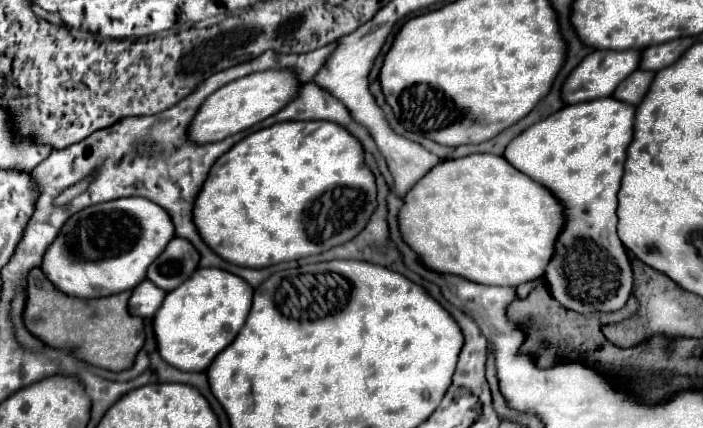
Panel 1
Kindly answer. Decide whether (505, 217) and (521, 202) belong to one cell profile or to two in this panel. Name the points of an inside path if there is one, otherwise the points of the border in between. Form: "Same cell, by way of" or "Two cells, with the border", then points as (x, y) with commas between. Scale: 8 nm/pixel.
Same cell, by way of (518, 213)

